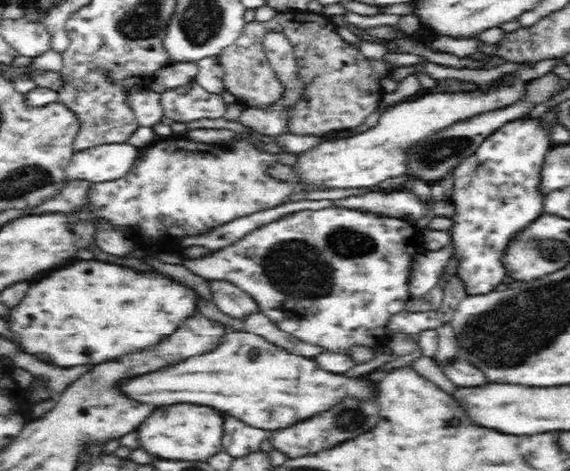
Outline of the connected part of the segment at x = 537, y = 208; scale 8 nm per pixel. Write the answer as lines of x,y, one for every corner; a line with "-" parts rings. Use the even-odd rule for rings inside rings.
552,109
542,117
519,118
491,133
453,170
451,201
455,216
449,218
453,256
459,262
457,276
465,284
467,296
493,293
497,285
508,283
505,257
511,244
544,212
547,193
540,186
541,169
547,151
553,147
543,124
554,124

